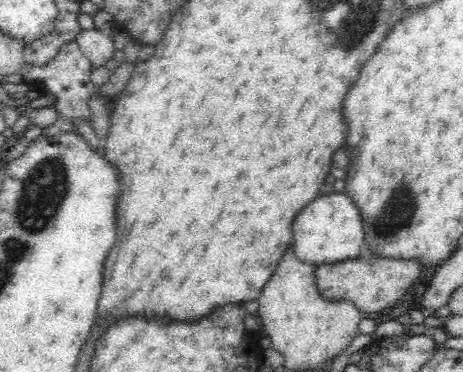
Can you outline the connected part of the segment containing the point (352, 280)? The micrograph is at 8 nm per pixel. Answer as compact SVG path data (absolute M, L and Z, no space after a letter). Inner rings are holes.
M370 251L359 254L357 258L347 258L341 262L333 262L331 264L321 264L315 269L315 277L317 278L317 287L323 298L346 298L355 303L355 306L363 313L370 315L383 309L393 306L395 301L402 298L423 272L424 266L418 257L407 258L391 258L390 256L379 256Z

